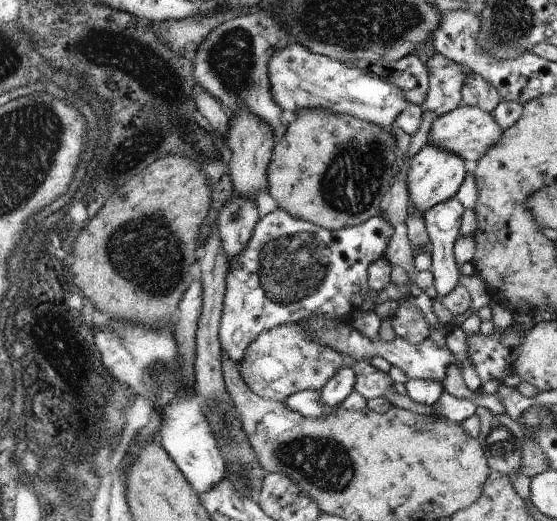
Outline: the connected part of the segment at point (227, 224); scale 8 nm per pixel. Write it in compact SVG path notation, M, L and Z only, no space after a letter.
M233 194L218 215L218 233L224 245L228 262L232 263L250 242L254 227L260 219L256 197L238 197Z

